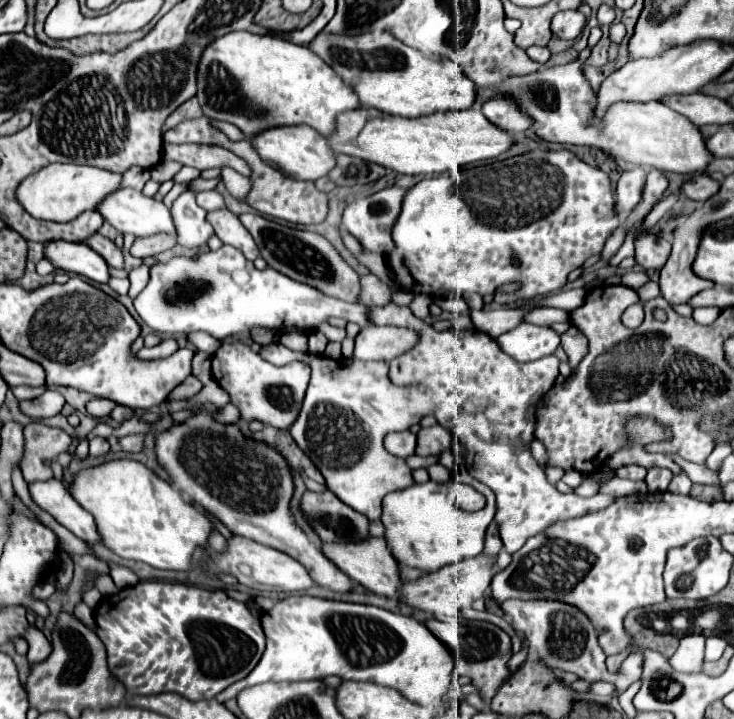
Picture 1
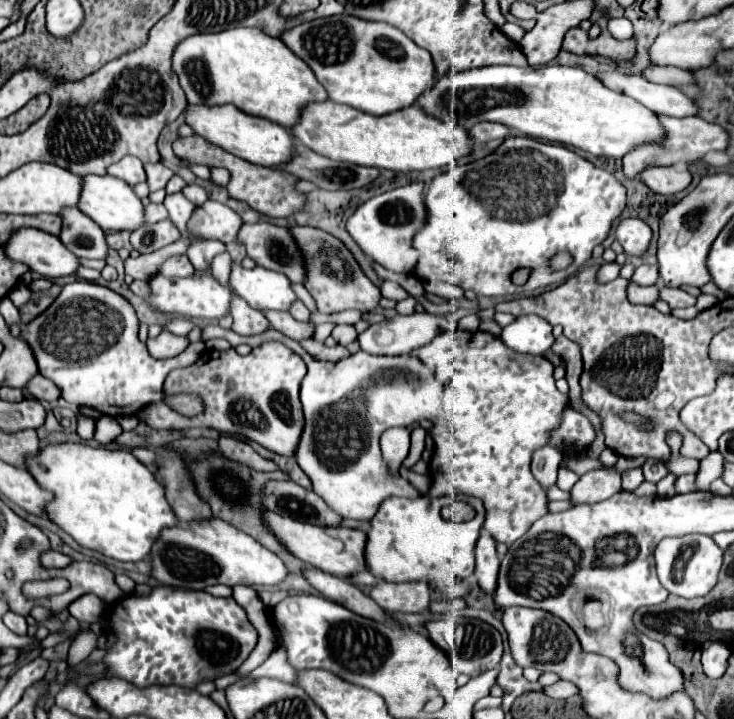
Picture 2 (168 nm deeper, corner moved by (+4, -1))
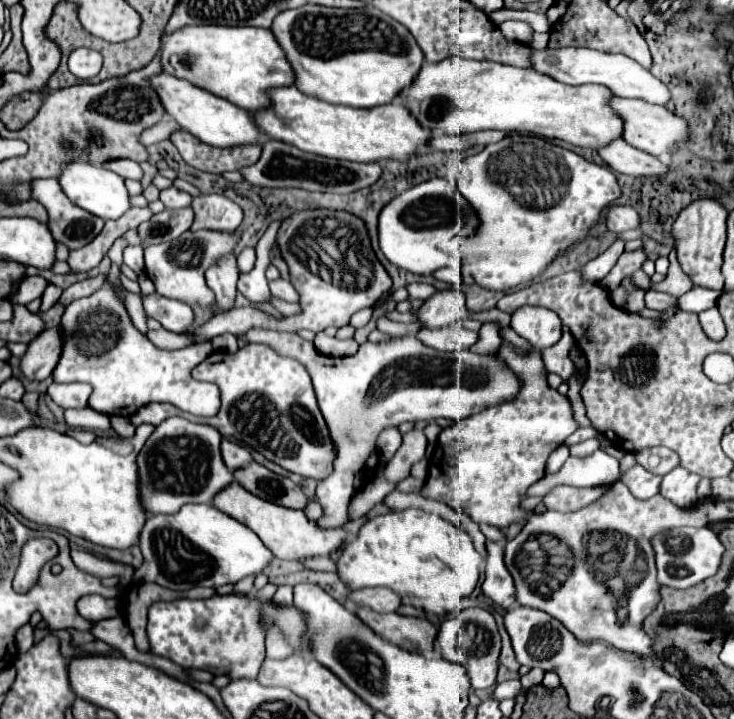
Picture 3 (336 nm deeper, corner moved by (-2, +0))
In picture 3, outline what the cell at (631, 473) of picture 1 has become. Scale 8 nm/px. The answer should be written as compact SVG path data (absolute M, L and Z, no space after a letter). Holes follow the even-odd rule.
M641 465L631 467L631 469L623 475L621 481L623 481L623 483L629 487L629 491L631 491L635 497L639 497L639 499L649 499L649 497L653 497L653 495L659 493L659 477L653 475L653 473L649 473L649 471L645 471Z

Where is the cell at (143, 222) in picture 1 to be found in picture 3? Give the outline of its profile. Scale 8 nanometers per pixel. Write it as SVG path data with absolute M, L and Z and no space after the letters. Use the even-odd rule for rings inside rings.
M75 161L69 163L61 177L59 183L65 191L65 195L79 207L83 207L85 211L101 217L101 219L119 219L125 211L131 209L131 201L129 201L129 193L125 187L125 179L119 177L113 171L107 171L99 165L91 165L91 163L83 163L83 161Z

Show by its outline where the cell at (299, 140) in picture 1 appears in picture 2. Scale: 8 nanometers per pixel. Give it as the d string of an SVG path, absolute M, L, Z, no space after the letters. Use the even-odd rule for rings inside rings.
M187 104L185 106L185 124L193 128L193 132L207 142L261 166L277 166L291 158L293 154L293 136L285 126L277 126L275 122L265 122L265 118L253 118L243 110L237 110L233 104L221 106L205 106L205 104Z

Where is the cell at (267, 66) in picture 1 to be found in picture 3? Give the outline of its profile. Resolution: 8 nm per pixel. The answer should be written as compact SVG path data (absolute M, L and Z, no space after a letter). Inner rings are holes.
M195 25L165 35L161 43L165 73L185 79L199 89L205 89L253 113L271 107L271 89L295 85L291 63L269 29L245 25Z

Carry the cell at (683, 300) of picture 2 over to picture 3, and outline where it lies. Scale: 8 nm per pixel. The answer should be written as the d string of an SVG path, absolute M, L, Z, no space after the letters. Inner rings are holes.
M647 291L645 293L645 303L649 309L667 309L667 305L677 307L677 297L669 293L657 293L657 291Z

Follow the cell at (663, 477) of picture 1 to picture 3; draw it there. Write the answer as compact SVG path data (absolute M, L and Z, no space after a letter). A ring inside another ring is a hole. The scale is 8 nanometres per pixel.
M651 447L651 449L643 449L639 453L635 453L637 457L637 463L641 467L645 467L649 473L655 473L655 475L665 475L669 473L673 467L679 465L679 457L667 449L667 447Z

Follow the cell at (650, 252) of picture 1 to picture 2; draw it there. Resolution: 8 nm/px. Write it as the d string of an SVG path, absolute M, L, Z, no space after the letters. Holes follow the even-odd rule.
M623 218L615 228L615 238L625 248L625 254L641 256L649 248L651 236L651 228L639 218Z

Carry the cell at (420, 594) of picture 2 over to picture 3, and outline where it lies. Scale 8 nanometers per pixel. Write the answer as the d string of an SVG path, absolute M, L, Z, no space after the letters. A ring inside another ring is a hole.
M371 587L371 589L353 591L349 597L349 607L353 607L353 605L367 605L373 611L389 613L389 611L397 611L401 607L401 597L397 593L393 593L393 589Z

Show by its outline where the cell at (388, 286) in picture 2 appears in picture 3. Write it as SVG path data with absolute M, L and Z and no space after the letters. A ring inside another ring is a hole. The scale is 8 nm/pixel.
M411 283L411 285L407 285L407 291L409 291L409 299L425 301L435 293L435 287L427 285L427 283Z

